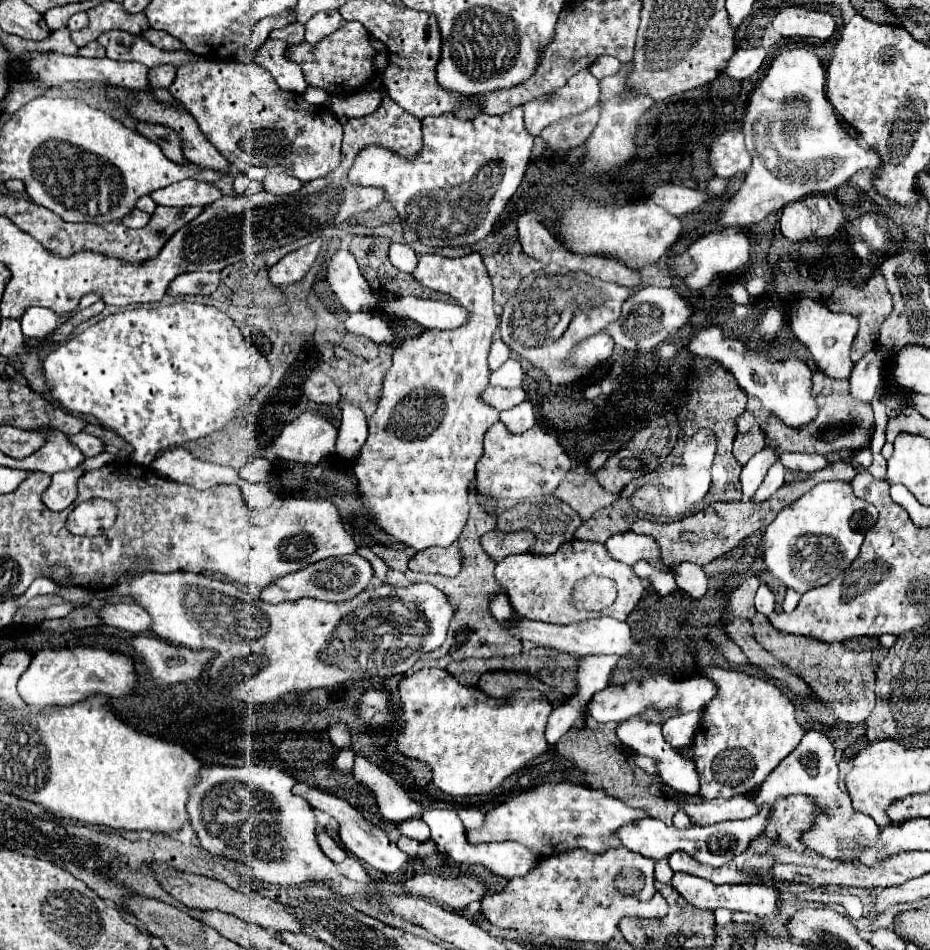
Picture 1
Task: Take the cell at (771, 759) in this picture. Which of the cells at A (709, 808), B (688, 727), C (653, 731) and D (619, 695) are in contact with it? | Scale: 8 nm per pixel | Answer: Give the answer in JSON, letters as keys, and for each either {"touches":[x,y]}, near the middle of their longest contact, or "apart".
{"A":{"touches":[727,798]},"B":{"touches":[697,728]},"C":{"touches":[698,774]},"D":{"touches":[714,686]}}

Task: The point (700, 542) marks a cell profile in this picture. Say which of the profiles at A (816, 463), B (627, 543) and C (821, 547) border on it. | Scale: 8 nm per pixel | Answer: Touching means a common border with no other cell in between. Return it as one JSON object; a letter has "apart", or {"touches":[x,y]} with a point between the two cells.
{"A":{"touches":[815,471]},"B":{"touches":[655,543]},"C":{"touches":[805,493]}}

